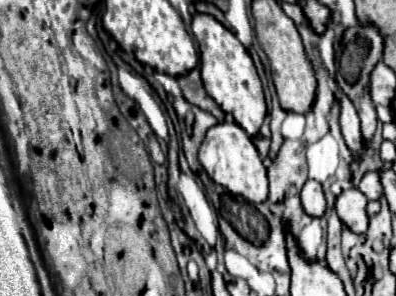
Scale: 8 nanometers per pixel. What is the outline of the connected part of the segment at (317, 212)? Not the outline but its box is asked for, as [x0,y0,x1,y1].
[301,180,325,218]

